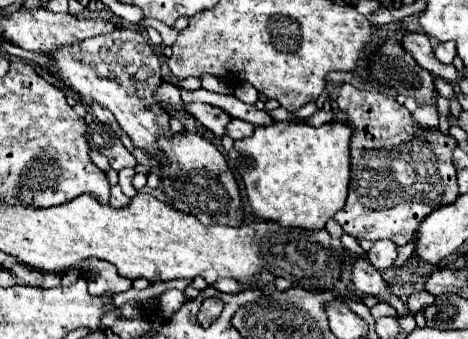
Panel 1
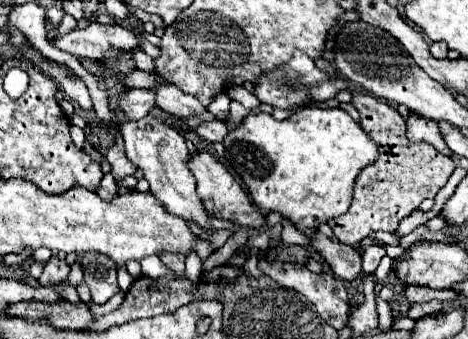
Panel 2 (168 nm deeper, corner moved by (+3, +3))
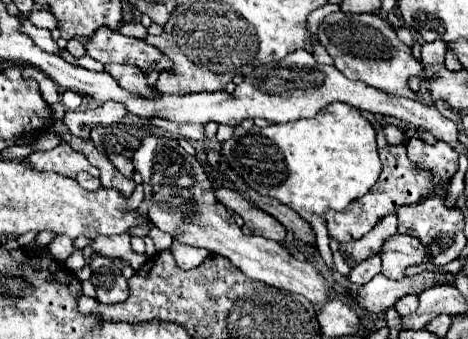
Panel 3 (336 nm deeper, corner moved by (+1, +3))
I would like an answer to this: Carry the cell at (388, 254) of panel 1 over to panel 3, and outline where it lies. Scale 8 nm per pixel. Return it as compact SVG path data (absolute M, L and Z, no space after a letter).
M372 255L372 257L368 257L366 261L358 263L358 265L350 271L348 281L354 283L354 285L364 285L364 283L368 283L368 281L370 281L374 275L378 275L378 273L380 273L380 257L378 257L378 255Z

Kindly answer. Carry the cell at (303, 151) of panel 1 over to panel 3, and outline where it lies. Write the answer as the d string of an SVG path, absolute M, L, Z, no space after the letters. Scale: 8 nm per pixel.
M330 103L312 119L252 127L250 131L236 127L234 137L222 143L222 155L248 187L264 197L278 199L312 225L320 257L330 271L336 271L324 211L346 209L378 181L382 165L376 149L374 125L356 107Z

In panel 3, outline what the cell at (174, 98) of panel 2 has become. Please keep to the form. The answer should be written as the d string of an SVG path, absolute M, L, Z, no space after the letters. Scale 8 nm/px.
M110 63L110 65L104 65L104 71L110 73L118 85L122 85L122 89L130 91L130 93L136 93L136 95L142 95L142 97L150 97L150 95L156 95L158 91L148 87L146 83L146 75L136 69L134 65L116 65L116 63Z

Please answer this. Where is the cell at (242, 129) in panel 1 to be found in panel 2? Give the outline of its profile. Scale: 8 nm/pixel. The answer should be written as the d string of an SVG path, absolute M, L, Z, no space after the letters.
M208 121L208 123L200 123L194 129L200 137L208 139L208 141L224 141L224 137L228 135L228 127L224 121Z

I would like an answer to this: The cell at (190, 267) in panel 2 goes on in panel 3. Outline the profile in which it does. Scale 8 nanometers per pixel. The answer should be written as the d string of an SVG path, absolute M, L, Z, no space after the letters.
M178 241L172 243L170 253L174 255L176 263L178 263L182 269L196 269L196 267L208 257L206 249L194 249L194 247L182 245L182 243L178 243Z

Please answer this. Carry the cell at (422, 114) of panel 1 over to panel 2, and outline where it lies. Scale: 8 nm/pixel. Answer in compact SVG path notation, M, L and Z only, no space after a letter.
M414 111L408 113L408 123L406 123L406 133L410 141L428 141L430 145L434 145L440 153L450 155L450 149L444 145L444 139L440 137L440 129L438 123L432 119L426 119L422 115L416 115Z

